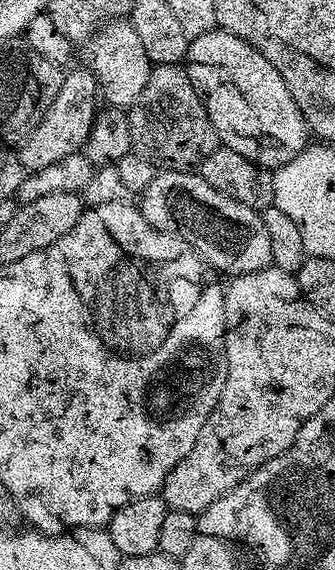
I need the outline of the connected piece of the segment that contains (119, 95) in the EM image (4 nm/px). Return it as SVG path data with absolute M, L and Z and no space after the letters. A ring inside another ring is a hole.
M120 19L108 21L101 25L82 46L83 53L87 56L86 68L95 74L100 86L106 90L107 97L112 106L130 107L145 91L145 85L149 83L153 62L141 43L137 31L133 31L130 20ZM108 89L108 93L107 93Z

